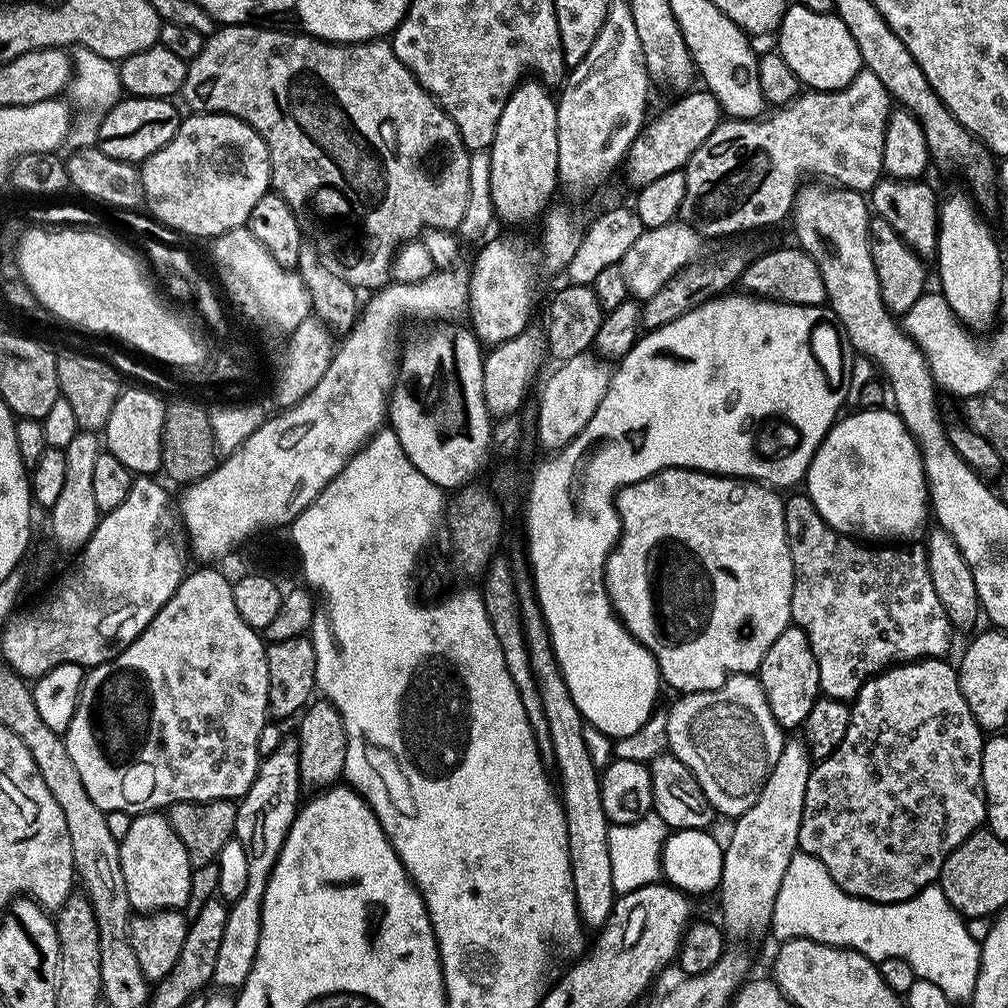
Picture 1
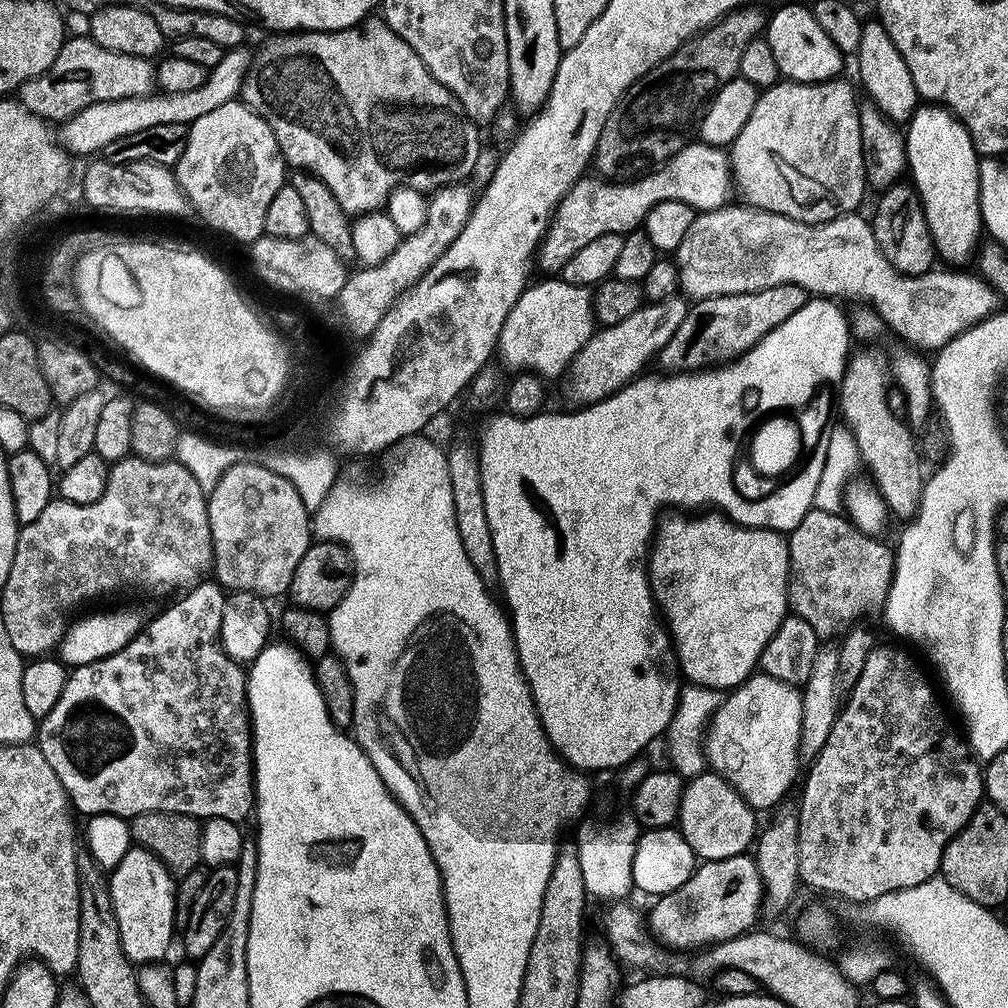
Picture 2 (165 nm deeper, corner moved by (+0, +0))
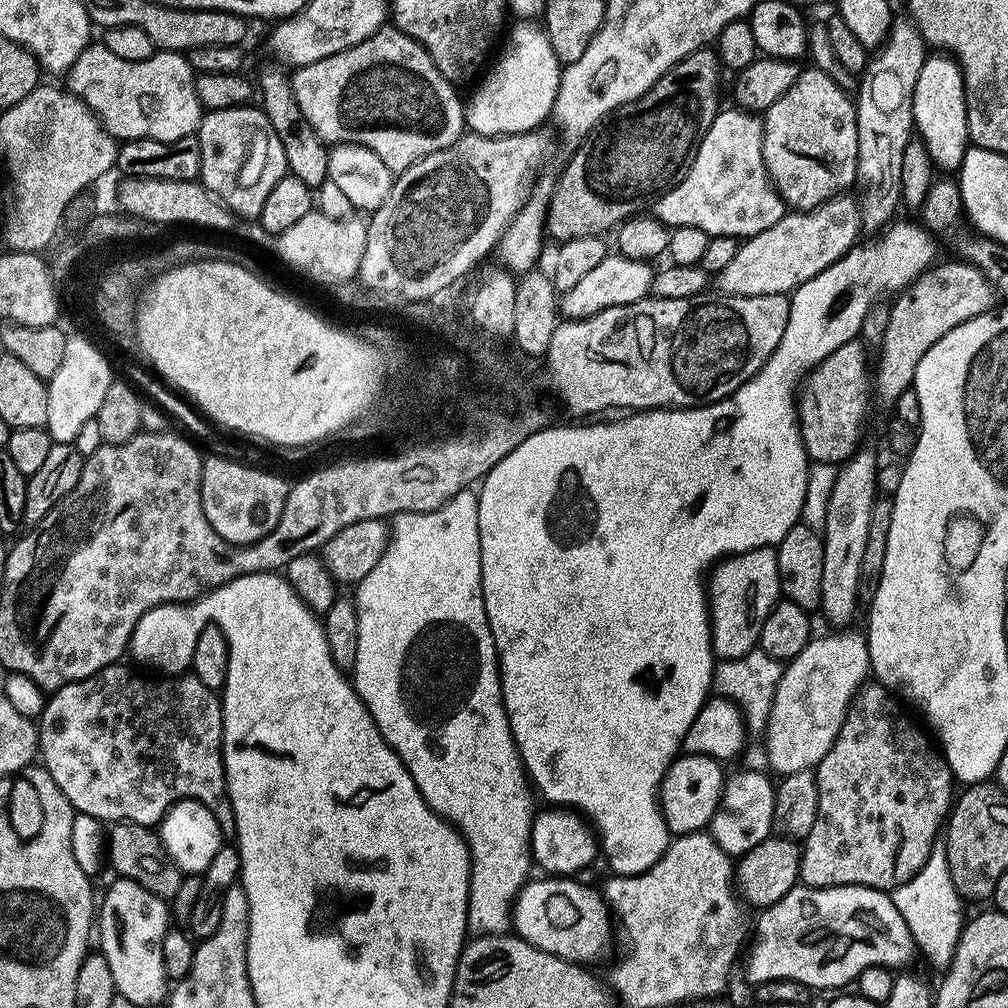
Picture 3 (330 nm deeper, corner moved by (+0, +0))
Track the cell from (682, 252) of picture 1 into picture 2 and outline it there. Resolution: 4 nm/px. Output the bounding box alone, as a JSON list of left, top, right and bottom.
[674,202,1002,350]

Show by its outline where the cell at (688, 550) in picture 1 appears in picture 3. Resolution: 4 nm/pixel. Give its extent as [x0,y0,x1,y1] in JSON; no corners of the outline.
[706,548,782,661]

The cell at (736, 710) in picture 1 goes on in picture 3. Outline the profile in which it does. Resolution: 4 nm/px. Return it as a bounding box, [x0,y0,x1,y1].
[766,630,872,776]

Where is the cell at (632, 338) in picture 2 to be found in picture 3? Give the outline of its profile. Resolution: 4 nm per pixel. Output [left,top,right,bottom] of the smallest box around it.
[714,194,861,296]

